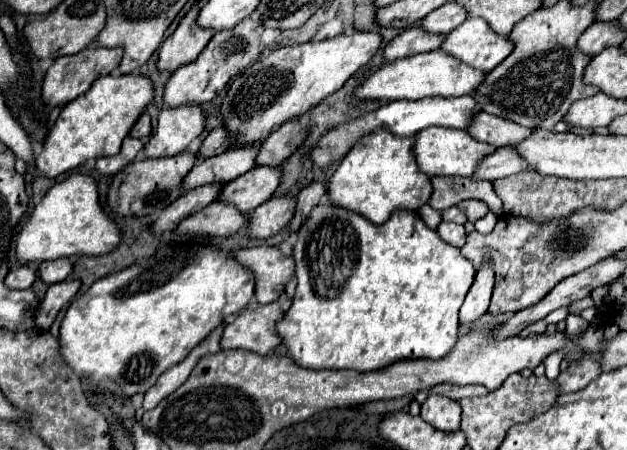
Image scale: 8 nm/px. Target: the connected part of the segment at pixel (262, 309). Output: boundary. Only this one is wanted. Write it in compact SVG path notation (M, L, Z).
M283 293L281 299L261 305L251 301L223 331L221 349L247 349L259 355L269 355L279 343L281 337L275 331L275 325L289 311L291 301Z

